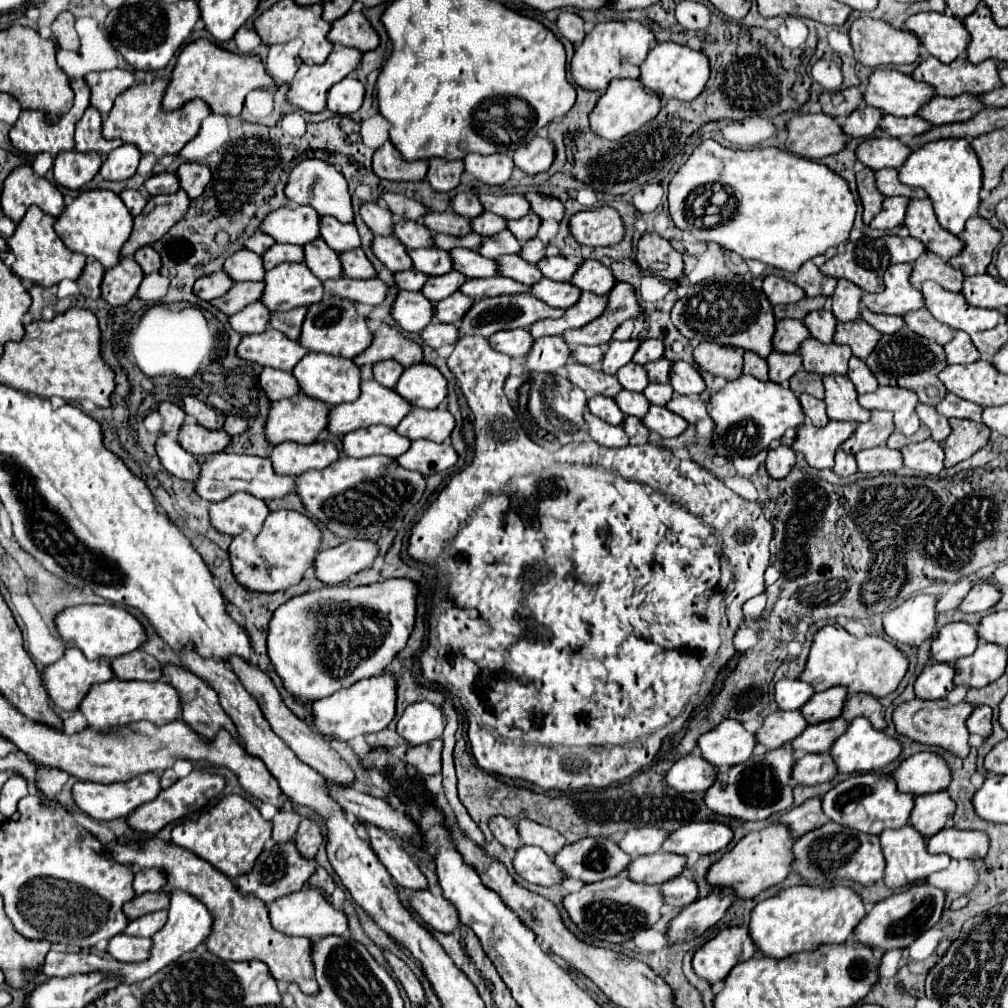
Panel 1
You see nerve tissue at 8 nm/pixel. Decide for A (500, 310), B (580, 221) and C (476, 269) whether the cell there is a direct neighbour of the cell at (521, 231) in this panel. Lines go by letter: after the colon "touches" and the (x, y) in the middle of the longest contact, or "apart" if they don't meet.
A: apart
B: apart
C: apart

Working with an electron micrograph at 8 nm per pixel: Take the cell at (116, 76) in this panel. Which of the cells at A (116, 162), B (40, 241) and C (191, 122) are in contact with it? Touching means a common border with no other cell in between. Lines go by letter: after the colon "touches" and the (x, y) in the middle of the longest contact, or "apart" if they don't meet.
A: apart
B: apart
C: touches (116, 97)

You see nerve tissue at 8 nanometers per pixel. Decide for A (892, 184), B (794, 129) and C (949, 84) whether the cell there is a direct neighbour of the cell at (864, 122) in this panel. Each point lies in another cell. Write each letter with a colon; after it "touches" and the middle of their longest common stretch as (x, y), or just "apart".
A: apart
B: touches (843, 129)
C: apart

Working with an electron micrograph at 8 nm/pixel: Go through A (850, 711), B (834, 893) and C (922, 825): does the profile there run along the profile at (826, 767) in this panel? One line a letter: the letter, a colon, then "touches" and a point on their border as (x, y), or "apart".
A: apart
B: apart
C: apart

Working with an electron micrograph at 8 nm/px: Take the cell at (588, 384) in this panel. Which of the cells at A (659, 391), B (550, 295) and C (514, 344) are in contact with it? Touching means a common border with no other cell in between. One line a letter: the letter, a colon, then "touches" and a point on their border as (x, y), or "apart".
A: apart
B: apart
C: apart

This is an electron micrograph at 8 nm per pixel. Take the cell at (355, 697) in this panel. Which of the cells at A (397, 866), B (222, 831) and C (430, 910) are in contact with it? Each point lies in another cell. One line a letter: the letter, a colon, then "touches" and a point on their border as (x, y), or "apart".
A: apart
B: apart
C: apart

